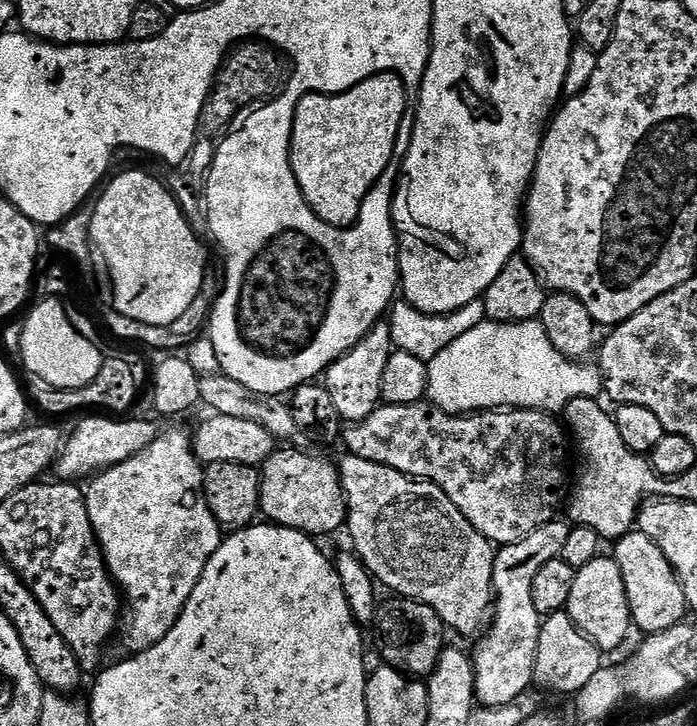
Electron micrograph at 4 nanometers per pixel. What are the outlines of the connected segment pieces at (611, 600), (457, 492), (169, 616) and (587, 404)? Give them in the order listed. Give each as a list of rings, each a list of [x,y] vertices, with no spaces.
[[[597,558],[576,569],[574,590],[570,590],[570,602],[566,611],[569,618],[596,643],[601,653],[608,654],[623,646],[628,628],[631,629],[633,623],[626,586],[622,582],[622,570],[618,570],[615,559],[604,559]]]
[[[431,402],[418,404],[381,403],[380,407],[372,411],[370,418],[353,423],[349,428],[352,429],[349,432],[347,429],[343,433],[342,440],[343,443],[348,443],[347,451],[351,455],[362,458],[366,462],[378,462],[382,466],[398,470],[404,476],[411,476],[413,480],[429,480],[431,484],[436,484],[446,494],[446,498],[450,498],[450,502],[454,502],[454,506],[458,506],[458,510],[464,515],[466,522],[470,522],[470,526],[474,526],[474,530],[478,530],[496,546],[522,542],[522,538],[530,538],[530,534],[534,534],[534,530],[538,530],[549,524],[551,520],[557,519],[559,512],[556,511],[559,508],[561,511],[562,501],[570,488],[570,472],[568,476],[570,440],[566,435],[565,425],[553,413],[539,408],[505,408],[503,410],[481,410],[471,414],[457,414],[437,408]]]
[[[161,431],[149,448],[99,473],[87,485],[86,499],[92,529],[96,532],[108,572],[126,597],[122,636],[124,632],[124,644],[129,653],[145,652],[170,634],[184,603],[190,594],[194,594],[194,586],[198,586],[210,558],[218,550],[222,529],[204,497],[204,470],[205,465],[197,459],[194,440],[189,433],[187,436],[184,432]]]
[[[579,396],[571,400],[562,412],[562,420],[574,441],[575,451],[576,448],[580,451],[580,473],[577,476],[575,473],[566,512],[568,508],[567,519],[573,525],[590,526],[590,530],[599,534],[601,541],[615,542],[625,536],[638,520],[637,509],[628,508],[632,504],[632,488],[624,484],[628,480],[628,472],[640,472],[646,464],[640,461],[643,459],[629,453],[626,442],[622,442],[622,434],[618,434],[613,413],[600,408],[600,402],[596,398]]]

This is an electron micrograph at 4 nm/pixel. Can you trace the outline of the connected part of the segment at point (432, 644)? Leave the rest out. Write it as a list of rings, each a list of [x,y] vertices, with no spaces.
[[[392,598],[389,604],[381,603],[376,613],[376,640],[380,643],[380,656],[389,668],[397,668],[408,676],[427,678],[438,666],[438,658],[446,647],[446,625],[430,606],[417,600]]]

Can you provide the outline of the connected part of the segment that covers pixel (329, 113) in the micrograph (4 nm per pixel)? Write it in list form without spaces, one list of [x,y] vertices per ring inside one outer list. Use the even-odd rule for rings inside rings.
[[[383,72],[381,76],[372,76],[361,84],[352,84],[349,89],[349,92],[340,90],[335,94],[310,94],[302,98],[292,123],[292,146],[288,154],[294,178],[313,214],[323,224],[341,230],[355,225],[363,213],[364,201],[385,179],[384,171],[396,152],[396,139],[400,136],[404,115],[410,112],[410,92],[403,75]]]

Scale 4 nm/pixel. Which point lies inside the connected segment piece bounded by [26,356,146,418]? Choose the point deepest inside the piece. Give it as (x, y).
(115, 391)

